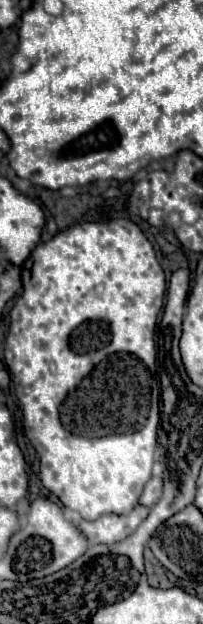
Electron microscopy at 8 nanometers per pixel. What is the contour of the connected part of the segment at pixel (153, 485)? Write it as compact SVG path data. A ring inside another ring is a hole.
M152 477L144 487L140 503L146 507L152 507L160 499L160 495L162 495L162 477Z

